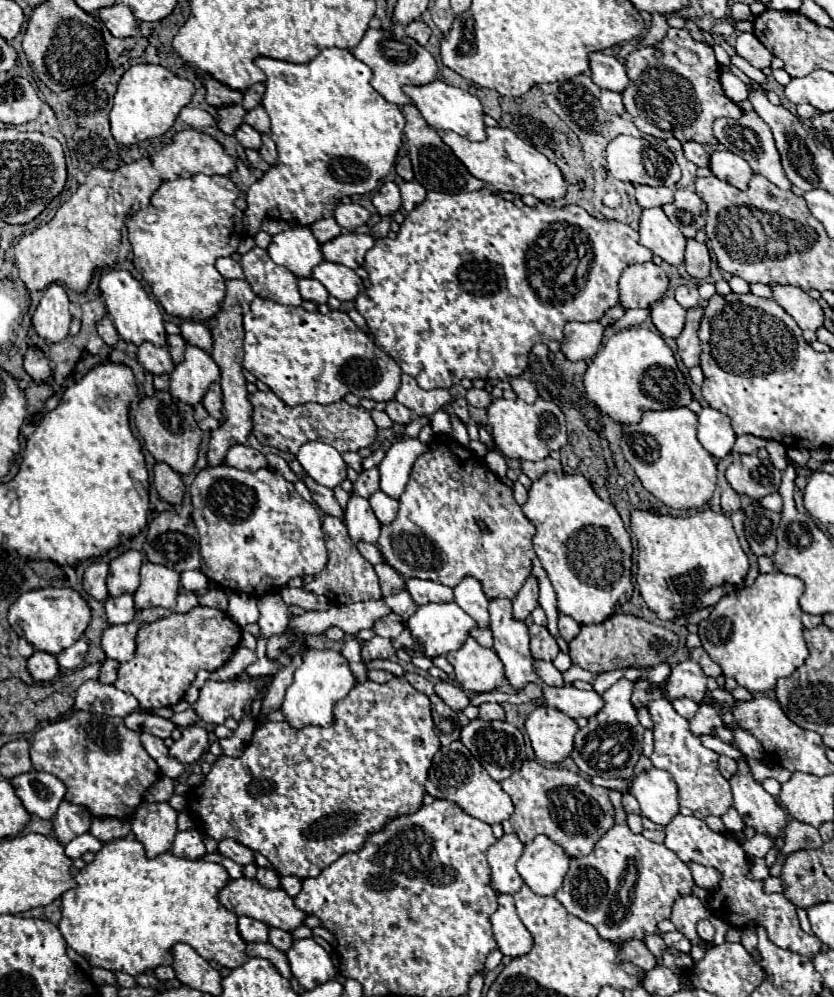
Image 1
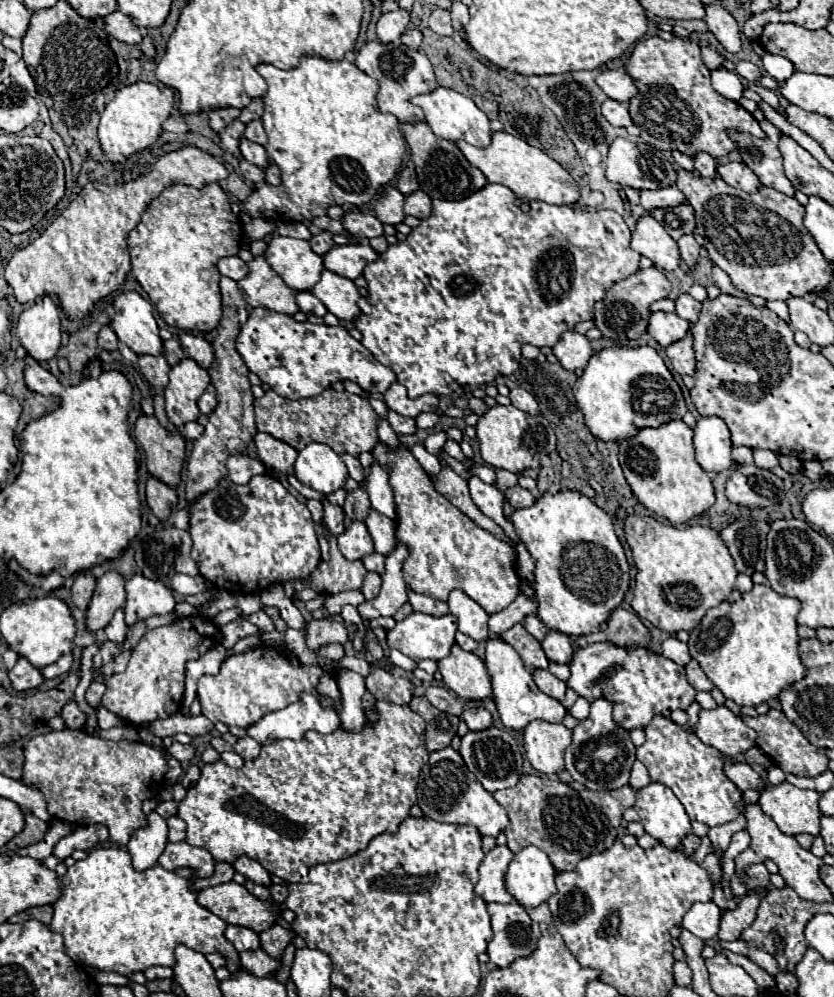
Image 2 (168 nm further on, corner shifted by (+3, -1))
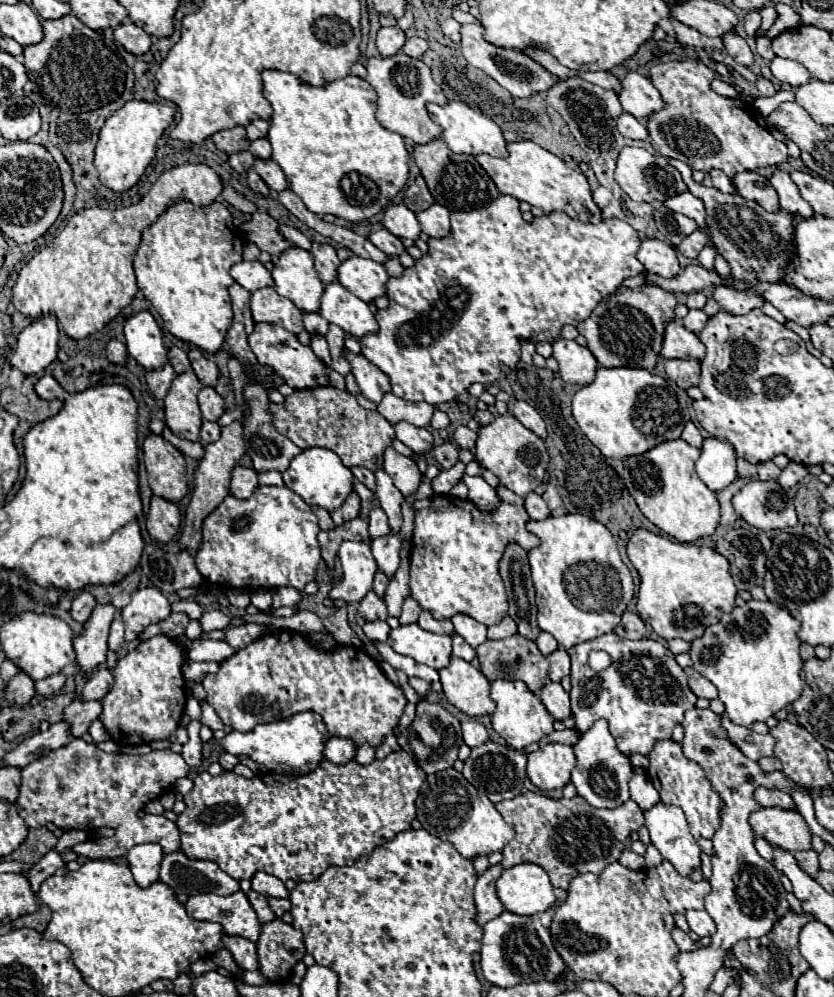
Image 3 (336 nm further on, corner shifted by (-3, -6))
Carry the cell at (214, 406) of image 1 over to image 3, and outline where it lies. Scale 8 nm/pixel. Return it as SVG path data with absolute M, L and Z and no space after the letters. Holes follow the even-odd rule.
M202 388L198 394L198 404L204 420L218 420L224 414L224 400L216 394L214 388Z

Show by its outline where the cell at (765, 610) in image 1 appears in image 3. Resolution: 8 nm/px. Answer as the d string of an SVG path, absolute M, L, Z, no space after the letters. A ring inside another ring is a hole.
M750 600L746 606L724 614L720 622L706 628L702 638L692 642L692 668L718 688L718 698L734 724L748 728L754 722L766 722L800 696L804 680L800 676L798 630L800 622L788 610L774 606L770 600Z

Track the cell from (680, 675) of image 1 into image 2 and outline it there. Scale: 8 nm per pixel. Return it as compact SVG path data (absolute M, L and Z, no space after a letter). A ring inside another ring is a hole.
M606 641L592 643L574 653L570 671L572 675L566 685L590 701L596 697L610 699L614 703L614 721L628 731L646 727L654 715L662 713L668 717L674 709L688 709L696 697L696 689L688 683L684 667L644 647L620 649Z

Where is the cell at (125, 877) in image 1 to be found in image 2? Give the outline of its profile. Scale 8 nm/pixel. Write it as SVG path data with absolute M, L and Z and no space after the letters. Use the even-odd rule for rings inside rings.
M106 845L88 853L84 861L76 861L64 877L60 899L52 905L54 917L50 929L62 933L70 959L82 965L94 965L100 971L116 971L120 975L130 975L134 971L144 971L152 965L174 965L174 949L178 943L200 951L200 953L220 953L226 959L226 967L232 974L240 969L240 957L234 945L224 937L228 927L218 915L208 911L198 903L198 891L192 889L194 871L190 867L180 867L174 871L154 865L146 871L136 871L132 867L132 857L126 849L116 845Z

